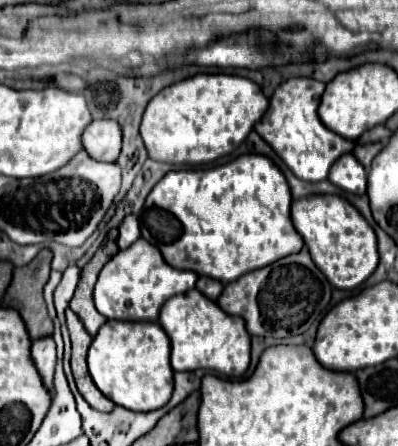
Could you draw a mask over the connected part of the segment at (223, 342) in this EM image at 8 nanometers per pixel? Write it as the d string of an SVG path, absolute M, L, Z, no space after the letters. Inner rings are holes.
M191 289L165 301L159 313L159 325L171 339L171 367L173 371L215 369L229 377L241 377L249 367L249 333L241 317L233 317L219 309L201 291Z

